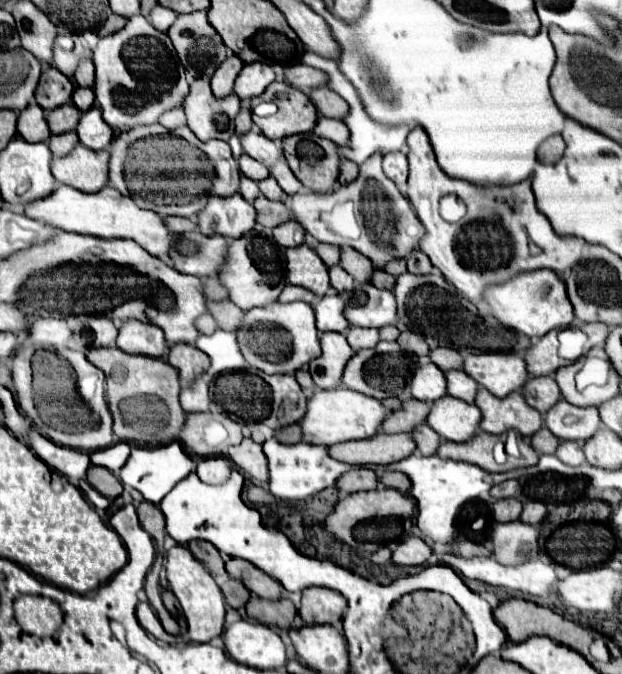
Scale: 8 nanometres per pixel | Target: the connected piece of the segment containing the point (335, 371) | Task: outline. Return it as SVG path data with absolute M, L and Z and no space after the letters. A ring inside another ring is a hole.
M335 332L321 334L321 350L323 354L309 362L309 372L319 388L331 390L341 382L343 368L355 350L347 344L347 338L343 334Z

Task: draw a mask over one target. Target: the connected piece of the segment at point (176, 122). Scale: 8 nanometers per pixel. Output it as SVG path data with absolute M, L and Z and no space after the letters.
M173 108L169 112L165 112L161 118L159 118L159 124L165 126L167 130L175 130L177 126L183 126L185 124L185 114L181 108Z

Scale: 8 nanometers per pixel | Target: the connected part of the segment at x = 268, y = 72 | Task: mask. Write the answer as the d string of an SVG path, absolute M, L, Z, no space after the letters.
M251 62L245 64L243 70L239 72L237 80L235 80L235 94L241 100L249 100L255 98L259 94L263 94L263 90L277 78L275 70L271 64L267 62Z

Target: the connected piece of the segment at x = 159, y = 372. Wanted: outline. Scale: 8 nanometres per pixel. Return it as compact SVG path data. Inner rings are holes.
M117 346L89 350L87 358L95 366L99 366L107 376L107 402L109 402L109 408L115 418L115 438L139 442L139 444L169 444L169 442L177 440L177 432L185 422L185 412L179 404L179 376L177 376L177 370L169 362L165 362L163 358L151 358L151 356L143 356L143 354L127 354L127 352L119 350ZM139 394L159 396L169 408L169 422L163 428L159 428L155 434L143 434L143 432L137 432L135 428L131 428L125 422L121 408L117 406L121 400L131 398L131 396L139 396Z

